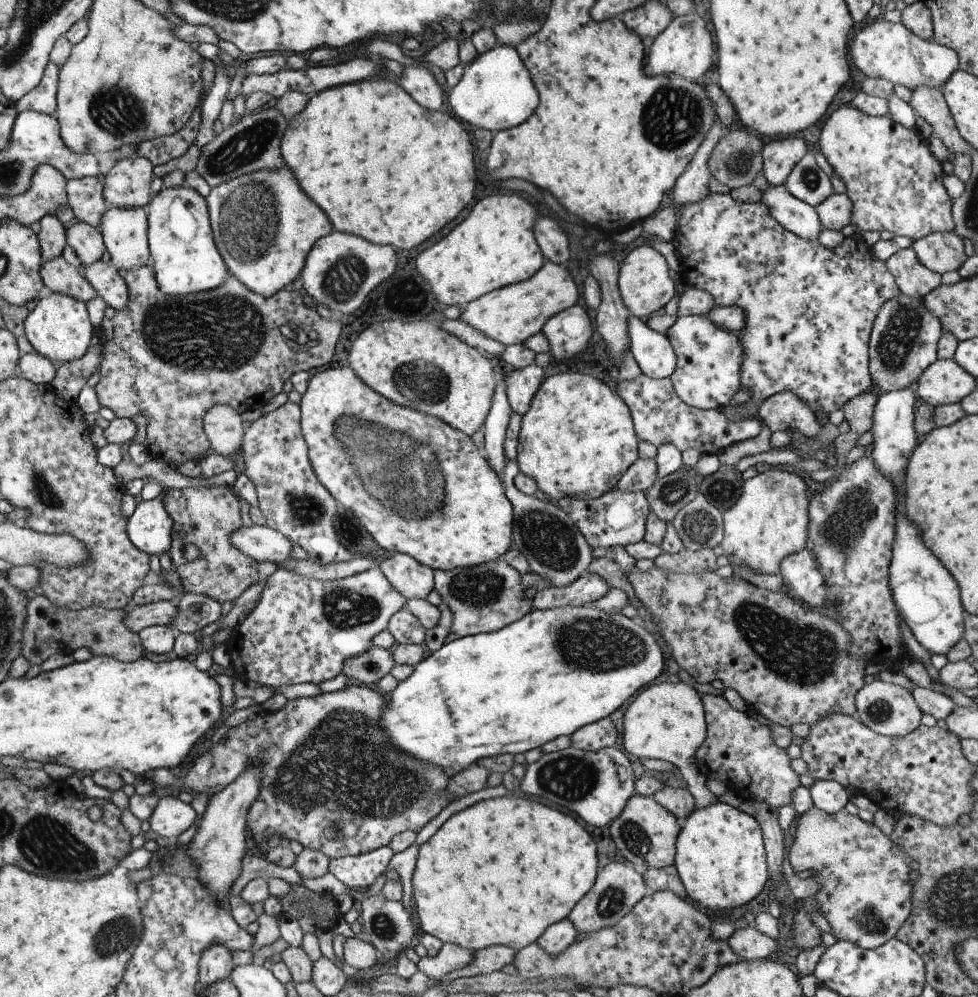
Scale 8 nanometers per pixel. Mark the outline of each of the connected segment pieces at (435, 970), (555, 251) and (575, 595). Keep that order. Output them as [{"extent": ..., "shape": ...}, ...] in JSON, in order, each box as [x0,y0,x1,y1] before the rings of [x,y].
[{"extent":[416,943,473,980],"shape":[[[444,943],[433,957],[422,957],[416,966],[429,979],[440,980],[444,975],[451,976],[455,970],[463,969],[472,959],[473,952],[470,949],[454,943]]]},{"extent":[533,216,570,266],"shape":[[[539,216],[533,229],[545,260],[566,266],[570,258],[569,235],[561,226],[558,226],[558,222],[551,218]]]},{"extent":[564,572,610,607],"shape":[[[585,572],[564,588],[564,600],[573,607],[594,605],[609,590],[610,586],[601,576]]]}]

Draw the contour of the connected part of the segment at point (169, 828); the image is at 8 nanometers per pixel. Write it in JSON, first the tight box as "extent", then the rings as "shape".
{"extent":[149,797,196,839],"shape":[[[178,797],[161,798],[149,818],[151,829],[160,836],[176,839],[196,822],[196,811]]]}

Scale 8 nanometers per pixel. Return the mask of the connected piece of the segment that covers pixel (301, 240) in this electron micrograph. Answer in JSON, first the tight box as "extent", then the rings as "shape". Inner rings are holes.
{"extent":[207,167,334,298],"shape":[[[286,167],[284,170],[254,171],[242,175],[211,188],[207,198],[214,238],[230,276],[234,275],[246,288],[264,298],[274,297],[292,284],[300,276],[316,241],[334,229],[326,214],[300,190],[294,174],[286,170]]]}

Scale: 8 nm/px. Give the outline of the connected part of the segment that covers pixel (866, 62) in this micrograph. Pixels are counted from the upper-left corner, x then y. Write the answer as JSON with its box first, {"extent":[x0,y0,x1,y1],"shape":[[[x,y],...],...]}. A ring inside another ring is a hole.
{"extent":[850,20,959,91],"shape":[[[878,20],[856,26],[850,37],[850,56],[866,76],[902,84],[911,91],[927,86],[942,89],[946,81],[959,69],[959,56],[954,50],[934,40],[927,41],[908,30],[902,23]]]}

